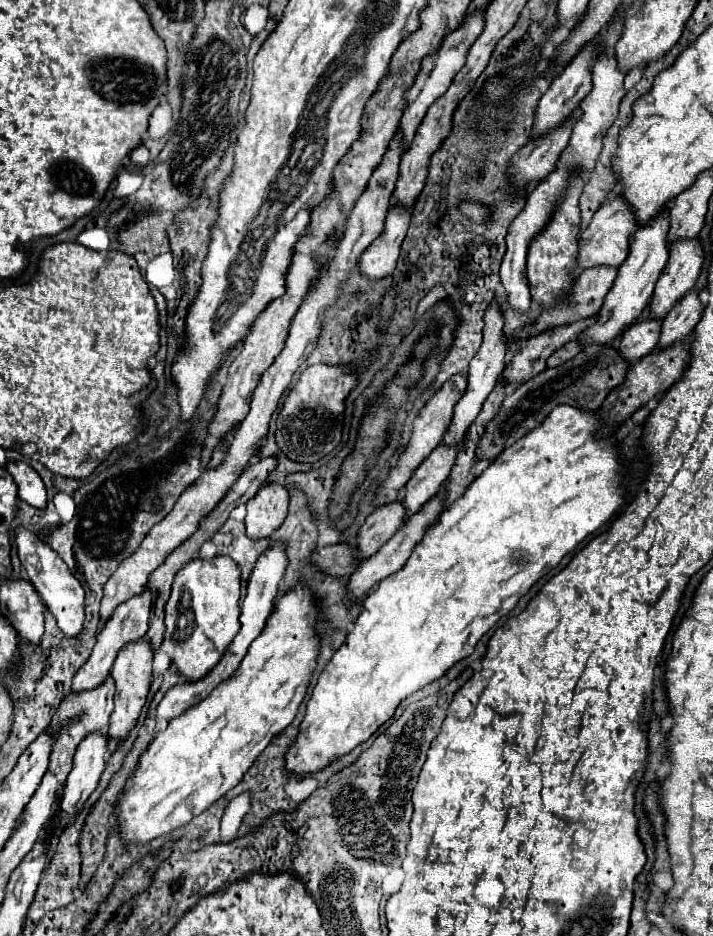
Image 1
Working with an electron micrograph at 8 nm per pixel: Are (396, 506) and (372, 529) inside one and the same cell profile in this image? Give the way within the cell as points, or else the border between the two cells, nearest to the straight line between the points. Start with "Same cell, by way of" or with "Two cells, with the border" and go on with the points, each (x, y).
Same cell, by way of (388, 524)

